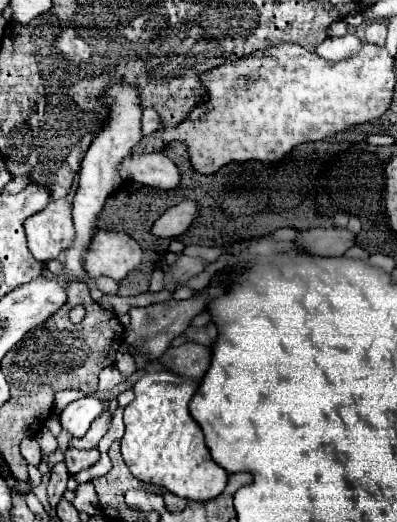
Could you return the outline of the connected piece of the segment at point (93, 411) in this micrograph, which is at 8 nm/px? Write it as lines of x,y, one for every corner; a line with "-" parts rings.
79,398
79,400
71,402
59,414
61,428
67,430
71,438
83,438
85,432
89,430
89,426
91,426
91,422
101,414
101,410
103,410
103,402
101,400

